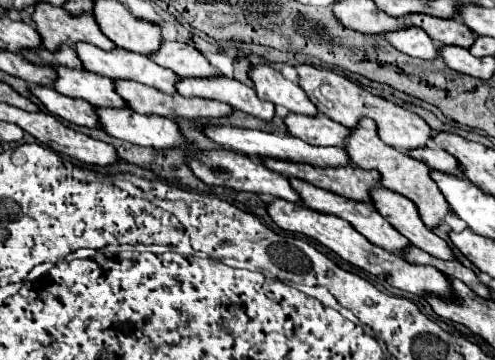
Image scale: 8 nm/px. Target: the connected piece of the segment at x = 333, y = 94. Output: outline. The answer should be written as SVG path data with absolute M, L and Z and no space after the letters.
M295 65L295 69L297 69L297 75L299 75L299 87L307 93L307 97L319 109L319 113L327 115L329 119L333 119L333 121L351 129L351 125L357 125L357 119L369 117L369 119L375 121L381 141L395 147L401 153L405 153L409 149L425 147L431 141L433 131L419 115L361 89L353 81L345 79L343 75L339 75L331 69L317 69L317 67L311 67L311 65Z

